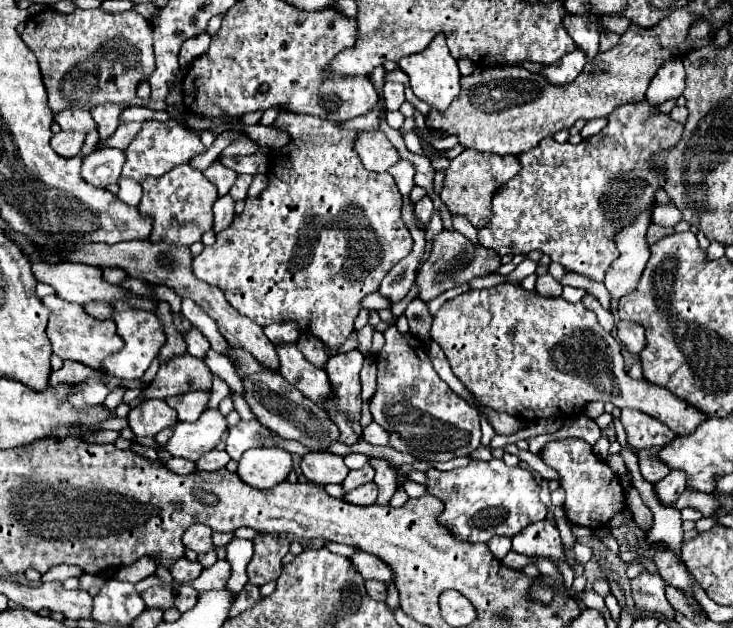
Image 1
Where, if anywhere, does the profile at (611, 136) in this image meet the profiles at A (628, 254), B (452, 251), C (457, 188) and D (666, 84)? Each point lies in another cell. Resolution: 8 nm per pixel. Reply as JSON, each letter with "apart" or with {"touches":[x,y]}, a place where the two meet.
{"A":{"touches":[614,242]},"B":{"touches":[490,250]},"C":{"touches":[498,190]},"D":{"touches":[650,104]}}

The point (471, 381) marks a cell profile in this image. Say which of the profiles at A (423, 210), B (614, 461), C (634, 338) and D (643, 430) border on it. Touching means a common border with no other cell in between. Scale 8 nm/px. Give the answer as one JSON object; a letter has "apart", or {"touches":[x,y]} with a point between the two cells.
{"A":"apart","B":"apart","C":{"touches":[618,340]},"D":{"touches":[652,417]}}

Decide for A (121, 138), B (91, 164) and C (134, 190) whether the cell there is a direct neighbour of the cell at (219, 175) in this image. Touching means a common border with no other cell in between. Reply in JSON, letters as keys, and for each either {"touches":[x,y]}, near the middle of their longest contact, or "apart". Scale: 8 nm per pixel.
{"A":"apart","B":"apart","C":"apart"}

